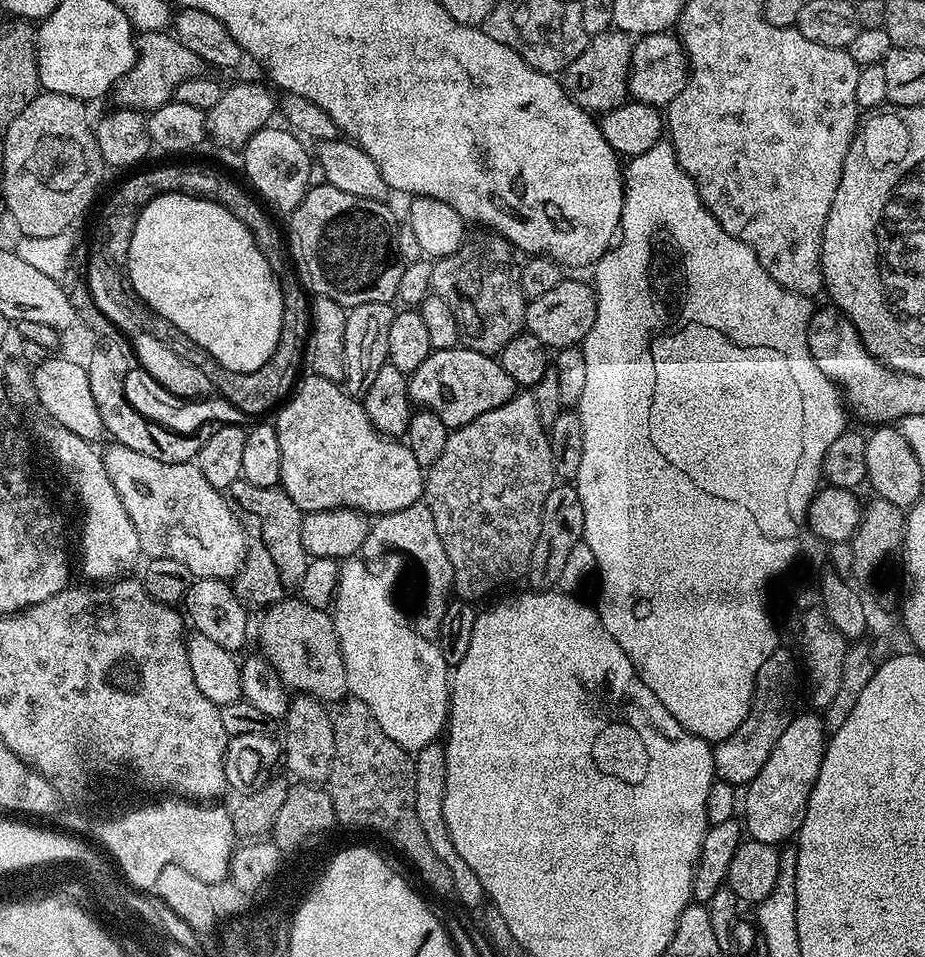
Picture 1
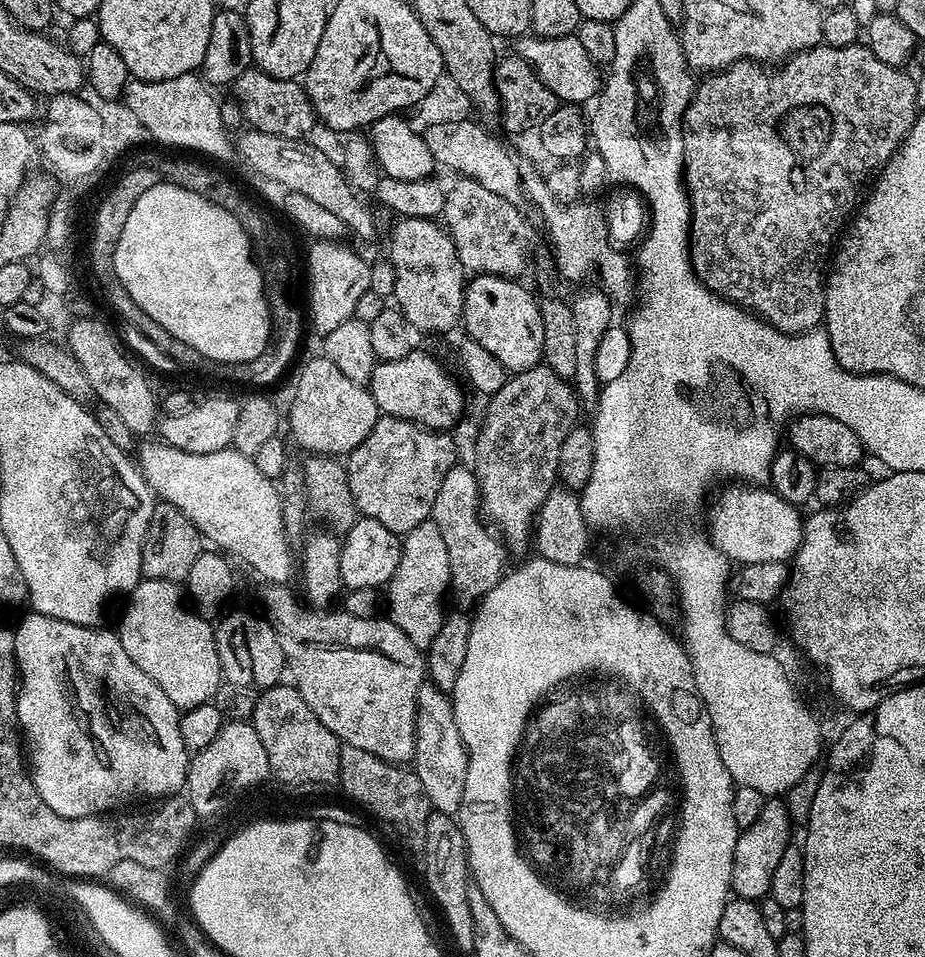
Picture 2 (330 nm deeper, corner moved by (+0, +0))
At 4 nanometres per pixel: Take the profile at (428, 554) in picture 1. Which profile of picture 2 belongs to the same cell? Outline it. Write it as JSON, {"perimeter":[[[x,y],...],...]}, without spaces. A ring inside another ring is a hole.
{"perimeter":[[[423,520],[414,526],[414,530],[403,533],[398,570],[394,570],[386,585],[386,616],[398,626],[398,630],[402,630],[402,634],[406,634],[406,638],[410,638],[410,642],[414,642],[416,648],[427,650],[430,642],[434,642],[434,634],[438,634],[446,615],[444,595],[449,595],[451,583],[450,553],[433,520]]]}

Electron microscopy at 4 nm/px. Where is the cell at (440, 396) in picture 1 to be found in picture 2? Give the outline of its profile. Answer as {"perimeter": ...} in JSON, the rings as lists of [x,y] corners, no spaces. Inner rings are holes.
{"perimeter":[[[420,350],[398,358],[398,362],[379,361],[370,381],[372,397],[383,415],[412,420],[429,430],[452,430],[459,422],[464,412],[465,389],[461,388],[434,357]]]}

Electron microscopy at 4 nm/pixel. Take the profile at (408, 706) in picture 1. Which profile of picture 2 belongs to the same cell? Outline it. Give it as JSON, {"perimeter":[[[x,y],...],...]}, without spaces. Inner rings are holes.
{"perimeter":[[[431,682],[420,687],[416,707],[416,754],[414,771],[426,790],[429,805],[435,811],[455,817],[460,811],[462,786],[466,786],[468,752],[454,722],[454,710],[449,693],[438,690]]]}

